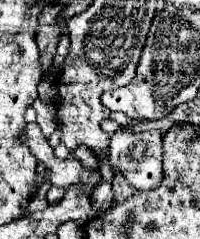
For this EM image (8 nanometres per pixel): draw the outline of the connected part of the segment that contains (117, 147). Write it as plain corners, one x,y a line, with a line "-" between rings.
119,127
111,135
109,163
115,173
121,173
135,189
149,191
159,187
163,181
163,133
161,131
141,131
135,133
129,127

